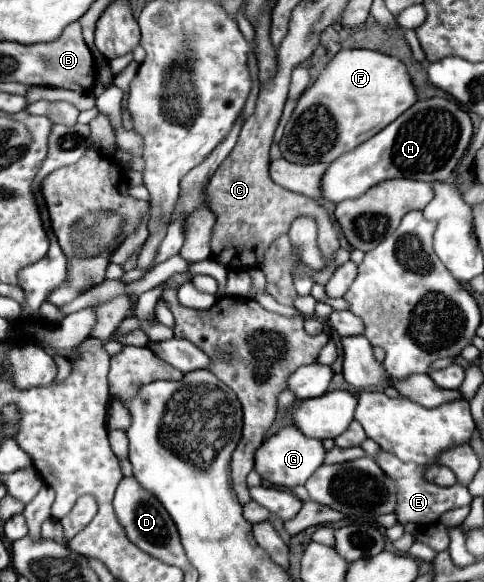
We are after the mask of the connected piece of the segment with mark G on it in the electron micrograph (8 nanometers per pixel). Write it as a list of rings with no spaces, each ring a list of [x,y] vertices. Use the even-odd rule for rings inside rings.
[[[288,425],[288,427],[282,427],[276,435],[266,439],[256,449],[254,471],[262,477],[264,485],[294,489],[298,485],[304,485],[306,479],[324,463],[324,453],[326,451],[320,439],[310,439],[304,433],[300,433],[294,425]]]

